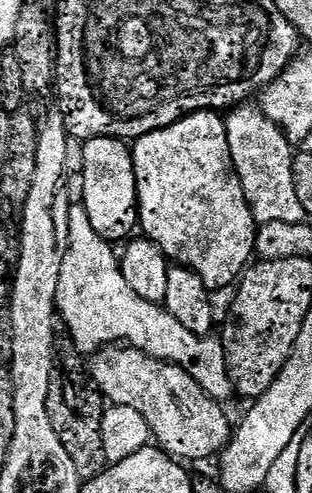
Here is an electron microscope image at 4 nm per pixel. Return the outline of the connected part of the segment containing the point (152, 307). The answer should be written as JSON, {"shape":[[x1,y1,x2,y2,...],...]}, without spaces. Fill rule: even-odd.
{"shape":[[74,202,70,205,70,217,68,218,68,230,70,241,68,250,64,254,64,266,60,266,60,286,58,287,58,316,66,323,74,344,82,352,93,354,107,346,114,346,121,342,131,348,137,348,145,352,147,356,154,356,158,360,165,360,168,364,179,364,195,382,204,389,213,400,226,402,232,396,232,385,230,375,226,373,226,355,222,349,222,341,218,338,207,338,197,336,172,318,172,314,166,311,165,307,148,302,140,298,124,282,124,274,119,257,114,256,111,241,100,238,96,230,92,230,92,222,88,218,86,209,81,203]]}

